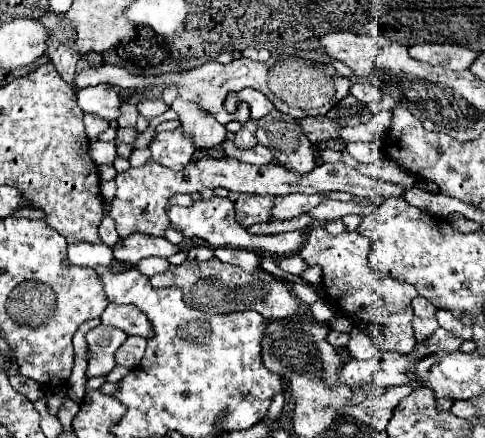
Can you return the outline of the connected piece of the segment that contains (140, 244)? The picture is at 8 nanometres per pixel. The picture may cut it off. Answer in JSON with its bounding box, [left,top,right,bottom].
[112,234,180,264]

